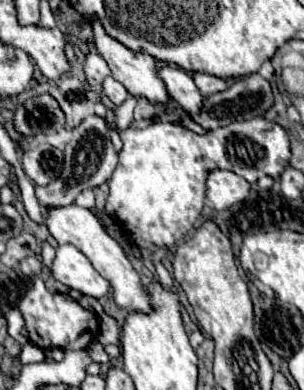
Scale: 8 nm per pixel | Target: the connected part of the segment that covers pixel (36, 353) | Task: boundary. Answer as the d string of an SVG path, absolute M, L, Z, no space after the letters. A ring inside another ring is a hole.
M27 342L25 346L21 346L19 358L21 358L21 364L31 364L31 362L43 362L45 354L39 346L35 346L33 342Z

